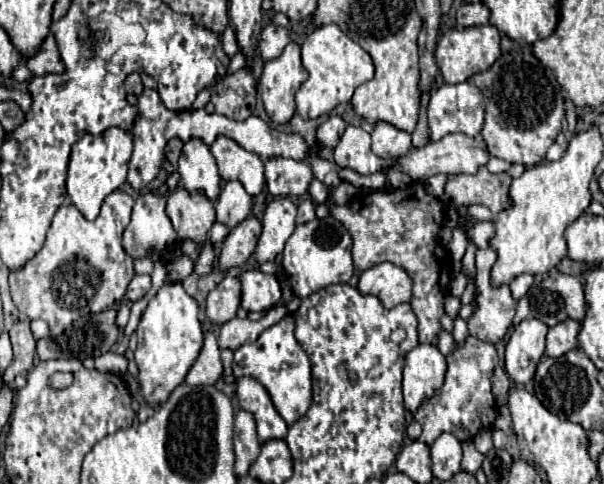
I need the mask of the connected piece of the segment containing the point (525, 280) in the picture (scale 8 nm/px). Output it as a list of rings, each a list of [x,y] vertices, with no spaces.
[[[520,274],[520,276],[516,276],[516,278],[510,282],[512,296],[514,296],[516,300],[520,300],[520,298],[528,292],[528,288],[532,286],[532,282],[534,282],[534,276],[530,276],[530,274]]]

